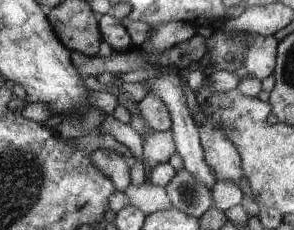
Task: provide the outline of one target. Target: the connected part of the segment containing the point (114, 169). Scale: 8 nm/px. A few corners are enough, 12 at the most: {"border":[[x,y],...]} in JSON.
{"border":[[100,148],[98,170],[123,192],[130,184],[128,156]]}

